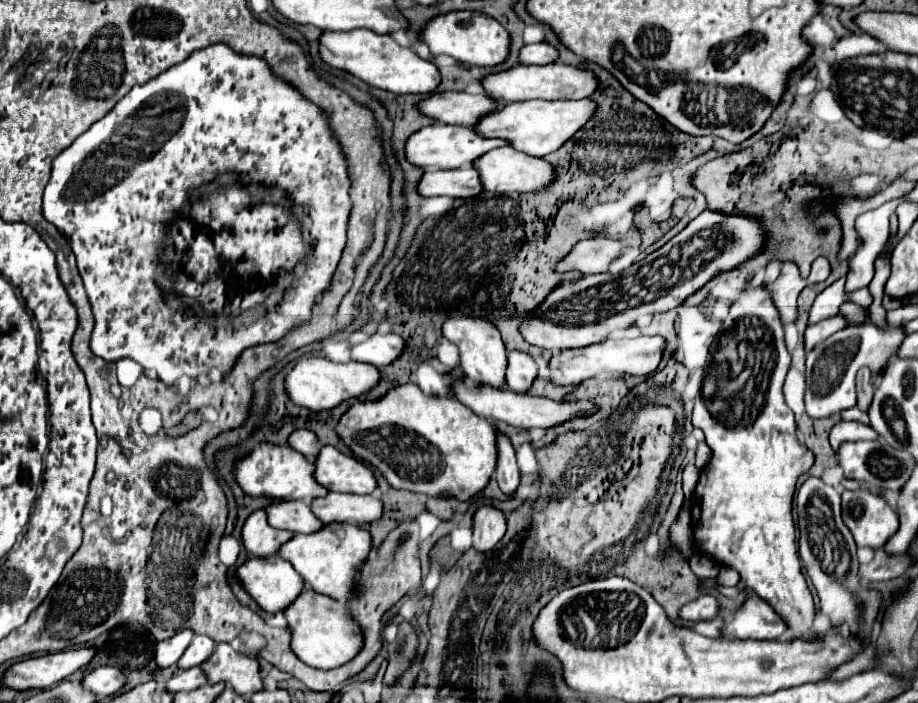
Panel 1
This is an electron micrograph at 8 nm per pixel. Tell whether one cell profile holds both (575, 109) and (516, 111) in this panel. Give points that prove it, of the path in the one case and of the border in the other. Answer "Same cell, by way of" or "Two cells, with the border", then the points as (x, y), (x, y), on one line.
Same cell, by way of (545, 123)

